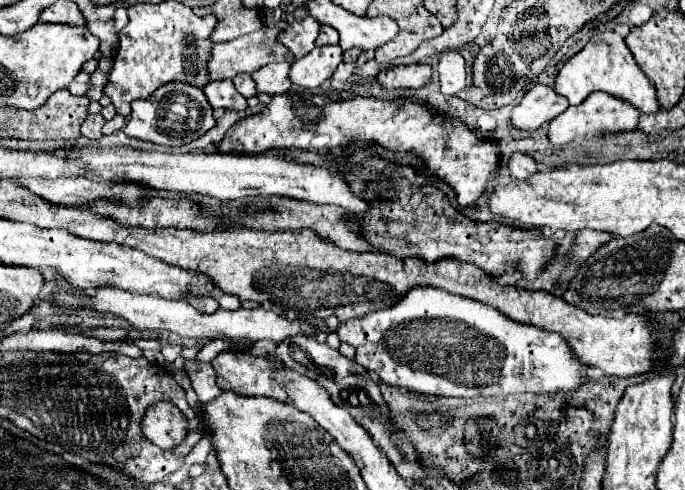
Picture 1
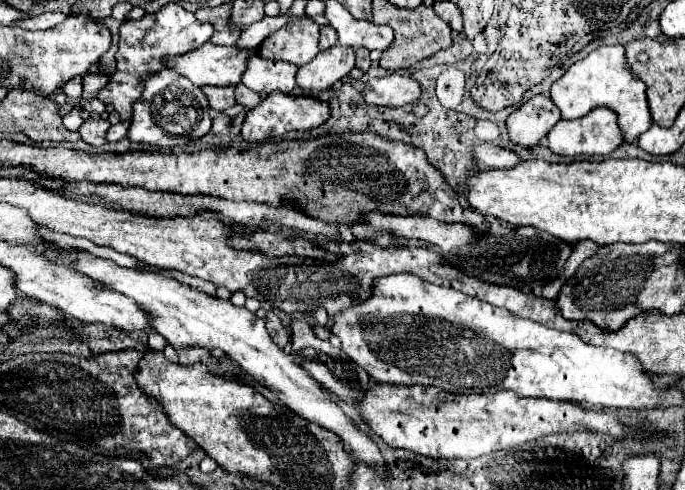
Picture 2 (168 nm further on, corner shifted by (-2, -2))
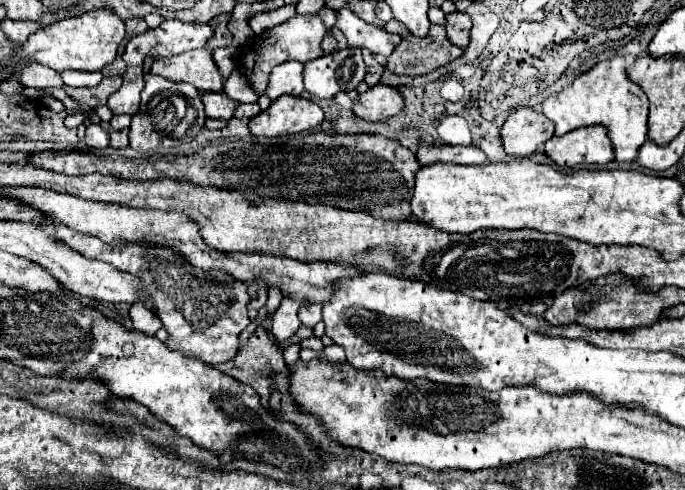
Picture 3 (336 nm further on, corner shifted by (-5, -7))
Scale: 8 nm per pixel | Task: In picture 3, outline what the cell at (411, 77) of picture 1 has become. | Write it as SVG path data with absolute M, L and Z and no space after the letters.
M376 84L354 100L352 110L362 120L380 122L404 110L404 96L400 96L400 92L392 86Z

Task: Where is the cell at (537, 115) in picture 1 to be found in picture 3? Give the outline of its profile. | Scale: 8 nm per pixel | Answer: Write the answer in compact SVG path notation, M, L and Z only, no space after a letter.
M520 106L504 122L500 136L506 154L514 158L528 158L542 150L544 142L554 136L554 124L540 110Z

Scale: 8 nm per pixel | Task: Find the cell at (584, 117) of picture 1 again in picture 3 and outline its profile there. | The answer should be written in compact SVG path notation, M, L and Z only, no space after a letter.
M594 124L592 128L568 132L568 136L554 136L546 142L544 154L566 168L578 164L606 164L612 160L612 142L608 140L608 130Z

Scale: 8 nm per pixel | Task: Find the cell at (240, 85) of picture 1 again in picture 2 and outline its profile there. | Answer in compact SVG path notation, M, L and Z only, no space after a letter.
M243 83L235 85L235 97L237 97L237 103L243 105L243 107L247 107L247 109L253 109L253 107L259 105L259 101L261 101L261 97L259 97L255 91L245 89Z

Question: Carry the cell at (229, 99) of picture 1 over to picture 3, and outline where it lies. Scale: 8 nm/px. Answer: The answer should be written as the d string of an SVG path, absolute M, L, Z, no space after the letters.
M206 92L202 94L202 102L206 106L208 118L222 118L222 120L230 120L238 106L238 102L228 98L224 92Z

